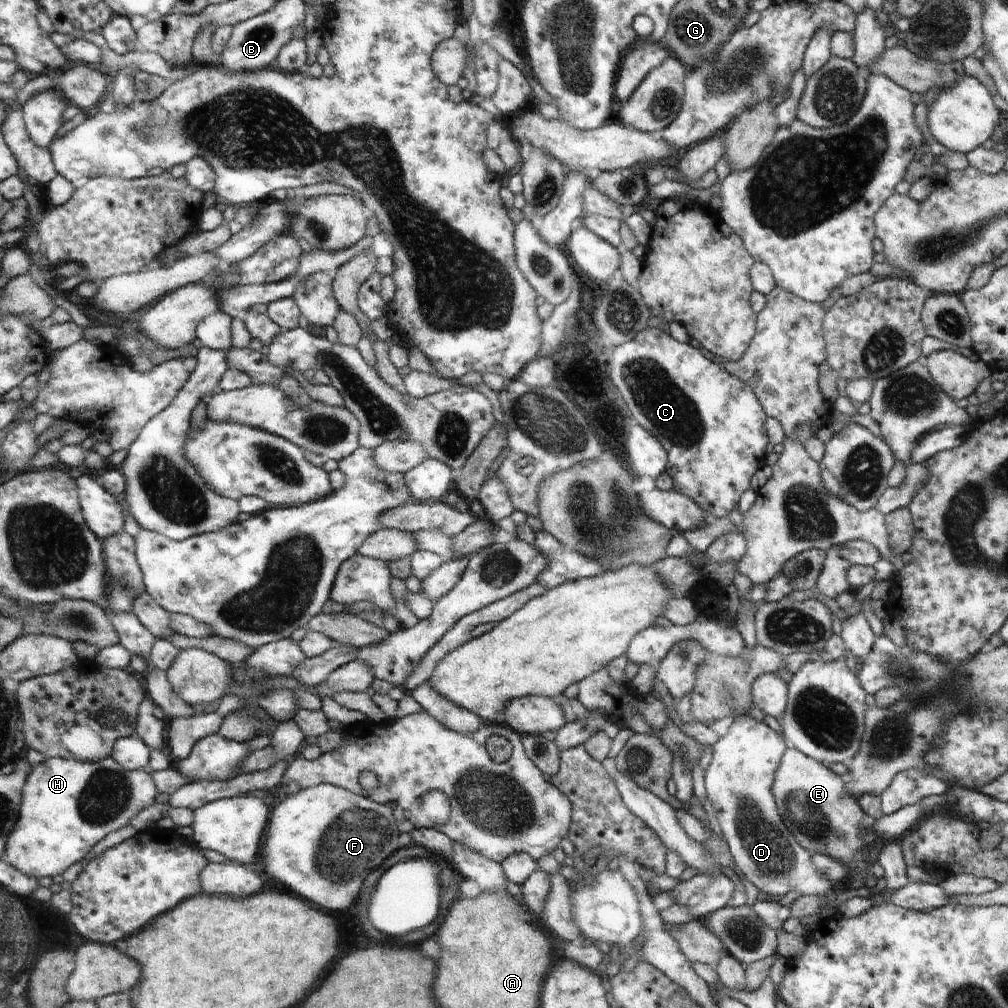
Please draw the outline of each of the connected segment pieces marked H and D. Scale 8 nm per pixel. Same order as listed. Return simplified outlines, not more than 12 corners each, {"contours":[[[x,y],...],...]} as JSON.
{"contours":[[[52,757],[6,860],[62,876],[152,806],[149,770]],[[750,714],[706,794],[736,872],[775,900],[832,894],[777,811],[785,739]]]}

